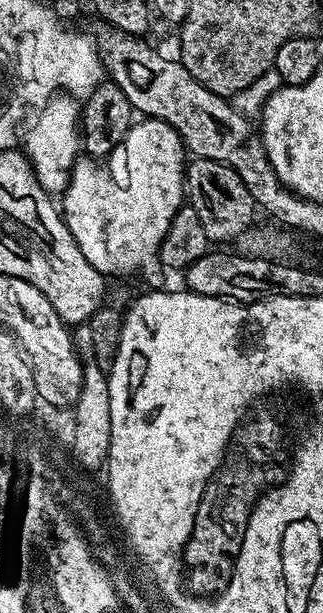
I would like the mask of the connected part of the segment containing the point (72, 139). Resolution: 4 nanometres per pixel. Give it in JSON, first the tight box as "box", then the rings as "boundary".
{"box":[22,94,82,194],"boundary":[[[67,94],[53,96],[43,108],[39,109],[37,116],[40,117],[37,120],[35,117],[34,123],[26,134],[28,141],[22,144],[38,182],[49,194],[63,193],[65,186],[68,185],[68,176],[72,173],[72,166],[78,159],[78,153],[82,148],[80,113],[81,109],[73,97]]]}

